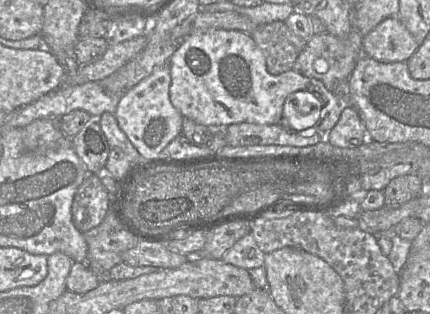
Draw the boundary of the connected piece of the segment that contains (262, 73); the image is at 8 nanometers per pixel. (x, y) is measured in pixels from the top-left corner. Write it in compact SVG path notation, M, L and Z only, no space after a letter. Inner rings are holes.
M216 29L191 34L170 57L169 71L171 104L183 117L213 129L225 129L242 122L278 124L303 137L319 134L328 139L344 108L344 103L320 80L306 77L294 69L278 75L270 74L265 56L251 34L239 30ZM299 90L314 94L320 101L314 124L301 131L291 128L283 116L285 99Z

